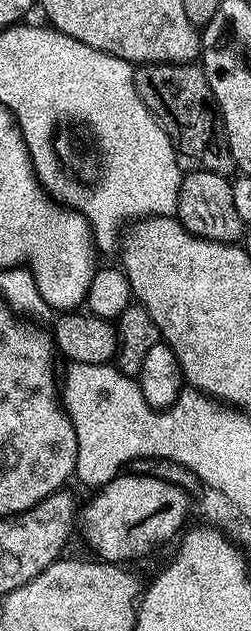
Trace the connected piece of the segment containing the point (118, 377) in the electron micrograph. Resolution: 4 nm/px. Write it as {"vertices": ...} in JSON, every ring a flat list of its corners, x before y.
{"vertices":[[69,362,68,365,66,365,65,370,65,382,63,378,63,385,60,387,59,390,59,398,60,401,63,403,63,409,66,414,69,415,69,419,73,421,73,427,75,428,75,440,77,441,77,469,75,471,75,478,76,481,81,481,83,485,85,486,93,486,92,488,100,488,103,486,106,486,109,481,111,481,113,478,117,477,118,474,122,473,128,467,131,463,134,462,137,458,157,458,157,410,147,402,145,397,143,396,143,392,141,391,141,384,140,381,136,377,127,375,123,373,123,371,118,370,116,365,113,364,106,364,103,366,100,366,99,364,83,364,82,362]]}

